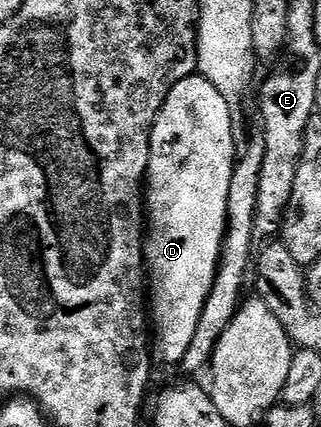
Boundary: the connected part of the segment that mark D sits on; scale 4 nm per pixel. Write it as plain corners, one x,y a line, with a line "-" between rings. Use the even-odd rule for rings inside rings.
200,75
185,77
172,87
168,99
164,99
164,107
160,115
154,120
154,126
150,132
150,158
146,168
146,180
144,182
144,217
148,222
148,228
144,233
144,260
148,270
148,313
152,318
152,357
155,362
163,361
166,365
177,366
187,353
196,335
196,323
200,323
200,311
204,311
204,303
208,299
208,291
212,291
214,276
218,270
218,257
222,253
222,240
226,234
226,212
228,211
228,183
232,183
232,171
236,160
236,148
234,149
234,117
230,114
231,102
226,100
208,79

